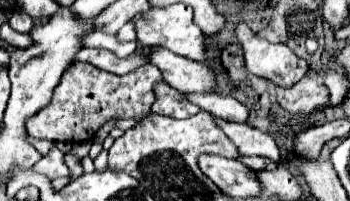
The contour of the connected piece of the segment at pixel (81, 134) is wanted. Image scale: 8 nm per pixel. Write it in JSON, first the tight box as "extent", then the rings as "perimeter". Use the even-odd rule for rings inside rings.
{"extent":[26,62,162,142],"perimeter":[[[74,62],[62,74],[62,82],[56,86],[52,102],[36,114],[36,118],[28,120],[26,128],[32,138],[50,140],[50,142],[86,142],[92,140],[94,132],[106,124],[110,118],[138,118],[144,116],[152,102],[154,90],[152,86],[162,80],[160,70],[156,66],[144,64],[126,76],[118,76],[112,72],[104,72],[86,62]]]}

